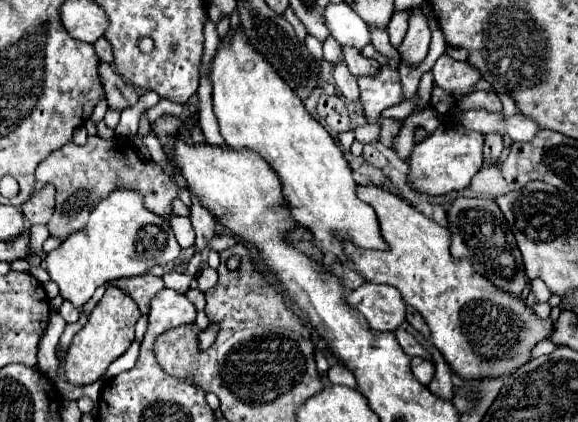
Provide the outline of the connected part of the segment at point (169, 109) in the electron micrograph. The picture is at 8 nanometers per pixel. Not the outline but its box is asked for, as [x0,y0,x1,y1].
[147,98,183,122]

